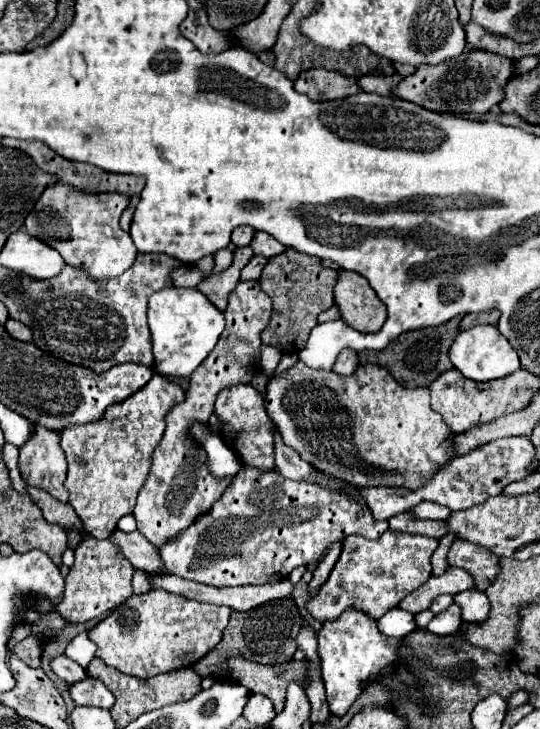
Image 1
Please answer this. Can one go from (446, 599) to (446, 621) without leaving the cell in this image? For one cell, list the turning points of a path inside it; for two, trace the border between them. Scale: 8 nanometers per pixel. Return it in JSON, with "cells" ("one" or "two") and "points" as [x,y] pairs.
{"cells":"two","points":[[434,616],[437,616],[437,614],[441,614],[441,612],[445,612],[447,608],[455,604]]}

